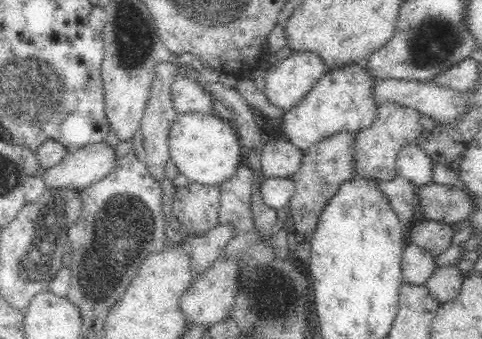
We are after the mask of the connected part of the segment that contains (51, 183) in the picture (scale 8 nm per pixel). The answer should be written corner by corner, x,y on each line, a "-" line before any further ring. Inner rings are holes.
106,140
97,144
85,145
75,152
68,152
60,163
44,171
44,184
48,188
78,188
83,190
95,181
104,179
116,165
116,148
110,146

